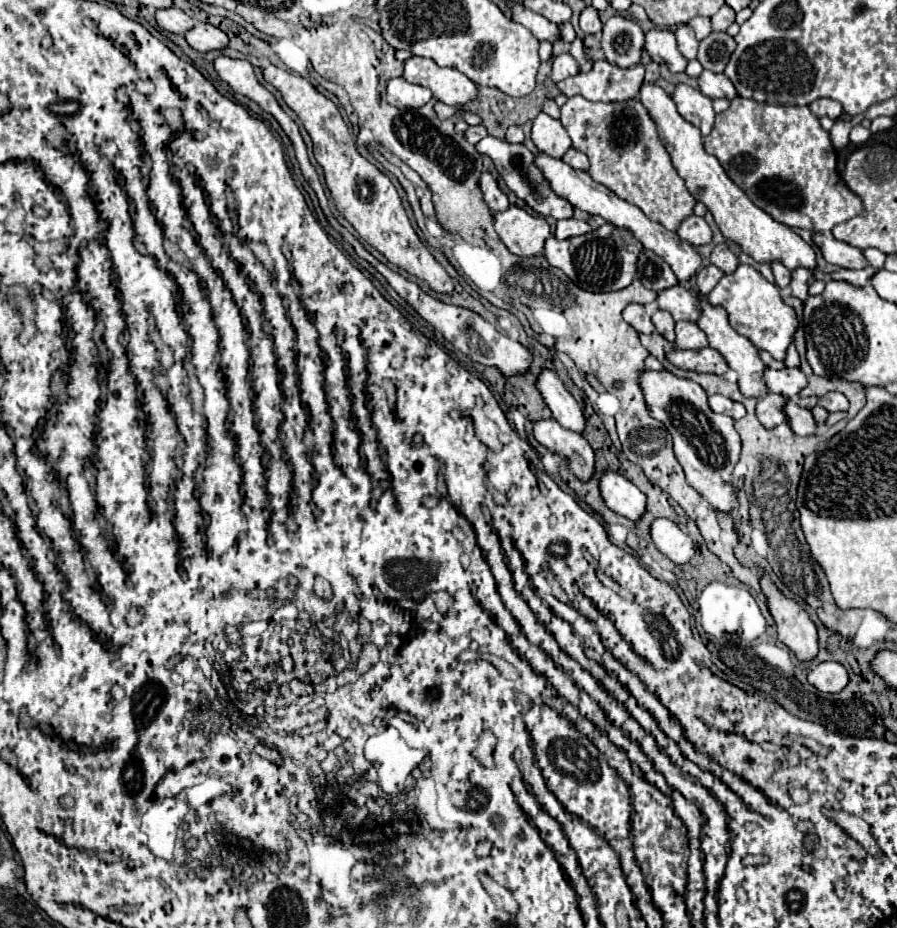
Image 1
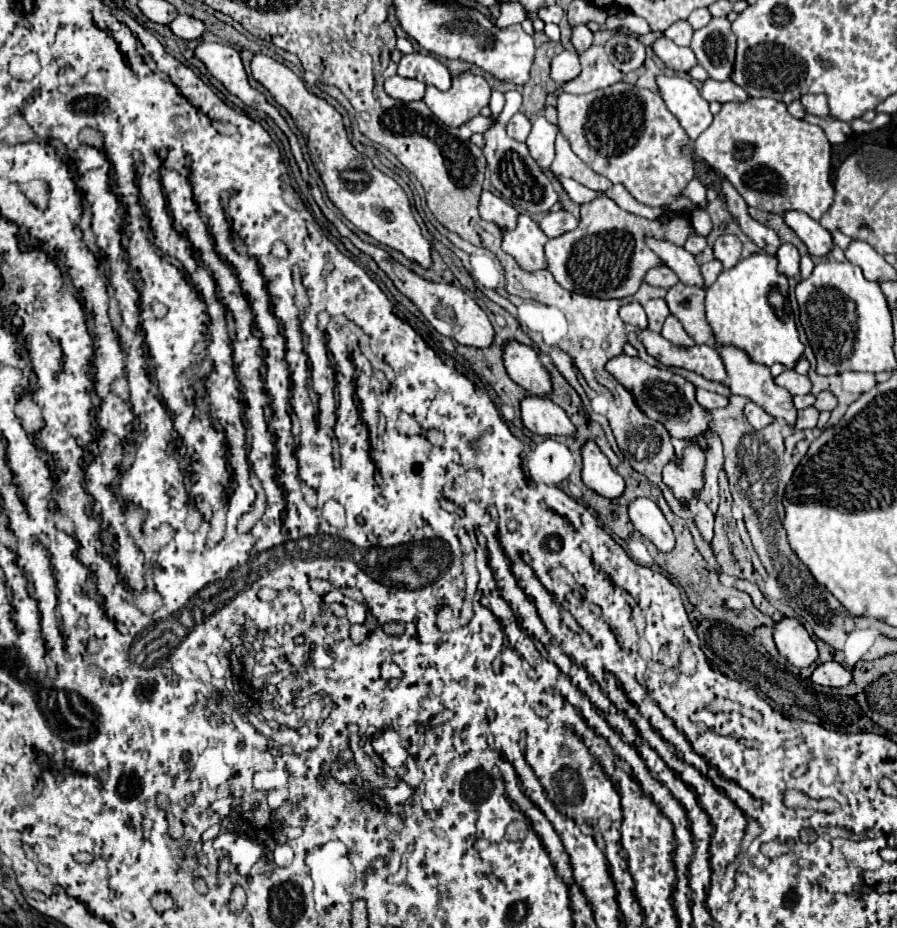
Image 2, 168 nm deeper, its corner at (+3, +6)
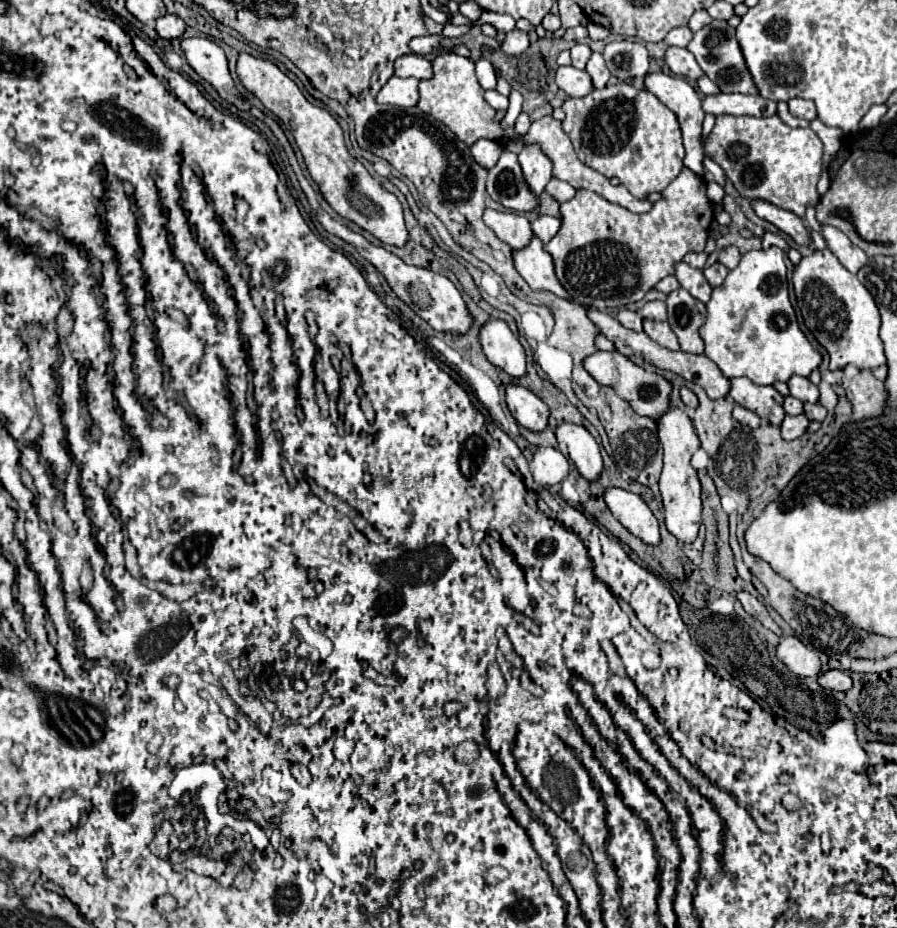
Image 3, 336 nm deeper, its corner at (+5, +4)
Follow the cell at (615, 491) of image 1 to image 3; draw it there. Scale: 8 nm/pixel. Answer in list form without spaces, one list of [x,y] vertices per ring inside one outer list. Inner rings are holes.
[[[562,422],[554,428],[554,434],[556,434],[558,444],[566,444],[570,460],[576,464],[578,472],[584,478],[594,480],[600,476],[600,472],[602,472],[600,448],[584,426]]]

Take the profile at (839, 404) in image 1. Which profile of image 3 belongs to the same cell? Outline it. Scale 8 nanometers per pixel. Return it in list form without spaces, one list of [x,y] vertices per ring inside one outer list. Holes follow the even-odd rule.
[[[804,404],[804,416],[808,418],[808,420],[818,420],[818,422],[822,422],[824,418],[826,418],[826,408],[822,406],[822,404]]]

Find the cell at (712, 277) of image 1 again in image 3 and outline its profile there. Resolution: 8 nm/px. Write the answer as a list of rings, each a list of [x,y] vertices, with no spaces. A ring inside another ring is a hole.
[[[716,262],[716,264],[712,264],[712,266],[706,266],[706,268],[704,268],[704,276],[706,276],[706,280],[708,280],[708,284],[710,284],[712,288],[720,286],[720,284],[724,282],[726,274],[728,274],[728,268],[726,268],[726,266],[722,266],[720,262]]]

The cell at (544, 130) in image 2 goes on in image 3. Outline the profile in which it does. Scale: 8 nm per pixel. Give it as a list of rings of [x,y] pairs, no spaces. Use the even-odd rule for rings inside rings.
[[[532,144],[532,146],[522,148],[522,152],[518,154],[518,162],[526,178],[526,184],[530,186],[530,190],[534,190],[534,194],[540,196],[552,178],[550,158],[536,144]]]

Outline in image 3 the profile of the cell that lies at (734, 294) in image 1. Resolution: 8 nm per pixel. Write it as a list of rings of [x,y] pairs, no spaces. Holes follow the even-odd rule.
[[[776,246],[744,254],[740,264],[728,272],[724,284],[712,290],[712,298],[706,304],[706,310],[708,310],[706,324],[700,328],[700,336],[706,344],[704,354],[720,368],[720,372],[728,380],[746,376],[758,386],[772,386],[778,380],[788,382],[792,374],[808,378],[810,372],[822,364],[822,354],[810,344],[810,340],[796,322],[796,314],[788,298],[784,252]]]

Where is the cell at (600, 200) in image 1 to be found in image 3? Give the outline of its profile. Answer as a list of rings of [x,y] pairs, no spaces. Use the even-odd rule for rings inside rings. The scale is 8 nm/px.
[[[678,262],[676,264],[676,278],[680,282],[680,286],[684,290],[688,290],[694,298],[698,298],[700,302],[708,302],[710,294],[712,294],[712,286],[706,282],[702,270],[696,270],[692,266],[688,266],[686,262]]]

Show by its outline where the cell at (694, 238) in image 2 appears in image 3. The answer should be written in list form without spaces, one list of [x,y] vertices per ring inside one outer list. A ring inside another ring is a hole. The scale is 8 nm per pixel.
[[[690,252],[690,254],[686,254],[684,256],[684,262],[686,264],[690,264],[692,268],[698,268],[698,270],[702,270],[704,268],[704,264],[706,264],[706,254],[704,252]]]

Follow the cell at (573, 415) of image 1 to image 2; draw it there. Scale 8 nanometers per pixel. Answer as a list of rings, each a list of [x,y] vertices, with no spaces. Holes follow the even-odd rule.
[[[510,342],[504,350],[504,366],[518,386],[522,386],[534,396],[550,398],[548,392],[552,392],[552,378],[542,366],[536,350],[520,342]]]

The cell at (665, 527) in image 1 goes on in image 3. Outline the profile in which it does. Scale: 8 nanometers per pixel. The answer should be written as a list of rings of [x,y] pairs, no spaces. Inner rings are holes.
[[[608,488],[604,492],[604,502],[614,514],[614,518],[636,538],[652,546],[660,542],[658,520],[638,494],[622,488]]]

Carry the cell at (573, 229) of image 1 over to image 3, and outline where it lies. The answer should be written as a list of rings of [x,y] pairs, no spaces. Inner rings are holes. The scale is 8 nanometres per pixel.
[[[538,216],[532,222],[532,232],[536,238],[540,238],[544,244],[548,244],[556,232],[560,228],[560,218],[552,218],[552,216]]]

